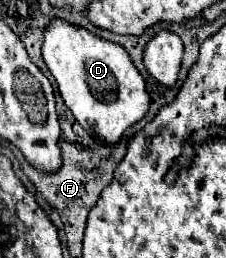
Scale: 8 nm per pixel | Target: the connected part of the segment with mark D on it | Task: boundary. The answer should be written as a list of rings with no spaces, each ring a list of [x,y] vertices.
[[[53,19],[43,31],[41,51],[65,105],[79,125],[99,141],[117,143],[125,129],[147,113],[151,99],[145,81],[121,45],[105,41],[65,19]]]

